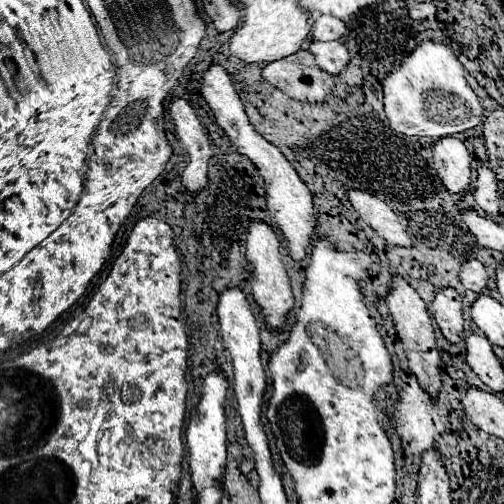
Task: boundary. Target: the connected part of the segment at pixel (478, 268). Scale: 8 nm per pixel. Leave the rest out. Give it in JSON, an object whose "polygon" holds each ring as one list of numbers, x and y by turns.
{"polygon":[[470,259,462,267,460,281,466,289,470,289,474,293,482,293,482,291,486,291,486,285,488,285,488,273,478,259]]}

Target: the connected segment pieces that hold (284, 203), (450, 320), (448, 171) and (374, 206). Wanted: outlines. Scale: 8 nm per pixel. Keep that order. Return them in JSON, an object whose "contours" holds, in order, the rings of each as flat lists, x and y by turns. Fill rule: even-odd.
{"contours":[[[212,65,204,73,200,93,208,101,210,109,214,111,214,117,216,117,218,125,226,131,226,135,230,137,230,141,236,145,238,153,246,155,260,169,260,175,262,175,262,179,266,183,268,211,270,211,270,217,272,217,272,225,278,227,286,235,290,257,292,259,298,259,298,261,304,259,306,247,308,247,310,237,312,237,312,229,316,225,314,205,312,205,312,193,302,183,302,179,298,177,298,173,294,171,294,167,280,153,280,149,274,147,272,143,268,143,264,137,260,137,254,131,254,127,250,125,250,121,248,121,248,117,244,113,244,105,242,105,240,97,234,91,234,85,232,85,228,73,220,65]],[[450,287,442,289,432,303,432,313,442,335,450,343,456,343,458,339,464,337,466,321,462,317,462,297,458,295,458,291]],[[442,137,434,143,434,167,450,193,464,193,472,181,470,153,456,137]],[[358,189,350,191,350,203,360,213,360,217,388,243,396,247,412,247,412,239,400,225,396,213,378,197,362,193]]]}

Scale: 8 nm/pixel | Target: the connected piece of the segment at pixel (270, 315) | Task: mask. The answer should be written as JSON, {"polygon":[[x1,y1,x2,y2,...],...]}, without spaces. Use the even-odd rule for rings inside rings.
{"polygon":[[252,219,248,225,248,239,246,239,246,259,250,261,250,289,254,295,254,301,258,303,262,317,266,319,268,327,278,329,284,325,286,315,294,307,294,295,290,289,288,273,282,263,282,253,280,253,280,239,268,223,260,219]]}

